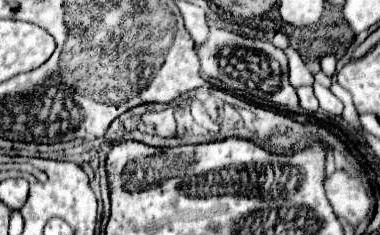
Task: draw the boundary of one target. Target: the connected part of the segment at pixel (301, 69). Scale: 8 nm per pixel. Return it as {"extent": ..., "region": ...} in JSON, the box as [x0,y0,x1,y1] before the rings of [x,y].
{"extent":[284,48,314,88],"region":[[[286,48],[284,50],[288,56],[288,68],[290,68],[290,84],[294,88],[300,86],[312,86],[314,84],[314,76],[310,74],[308,66],[304,64],[304,60],[300,58],[300,54],[294,48]]]}

